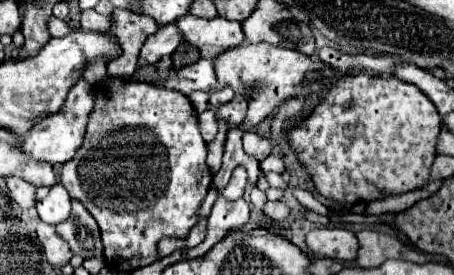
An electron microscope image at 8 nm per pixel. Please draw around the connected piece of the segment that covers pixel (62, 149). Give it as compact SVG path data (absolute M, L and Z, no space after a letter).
M79 79L75 83L75 87L69 91L65 107L55 115L47 115L47 117L39 119L31 127L31 131L27 135L23 135L23 139L19 141L19 147L23 149L23 153L31 155L37 161L47 161L51 165L61 165L61 163L69 161L81 145L83 131L85 131L85 125L87 125L87 115L93 109L91 91L93 91L93 87L85 79Z

